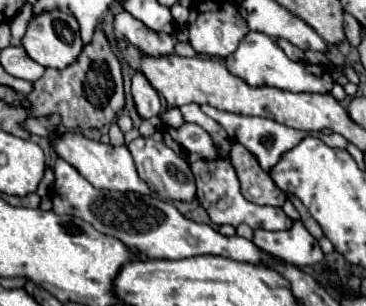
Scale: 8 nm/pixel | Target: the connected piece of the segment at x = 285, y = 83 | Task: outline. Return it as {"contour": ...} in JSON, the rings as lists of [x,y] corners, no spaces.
{"contour":[[[248,32],[238,50],[224,58],[224,64],[234,76],[242,78],[250,86],[272,86],[288,92],[316,92],[316,94],[326,94],[334,86],[332,74],[326,66],[290,60],[284,54],[284,50],[274,42],[274,38],[262,32]]]}

